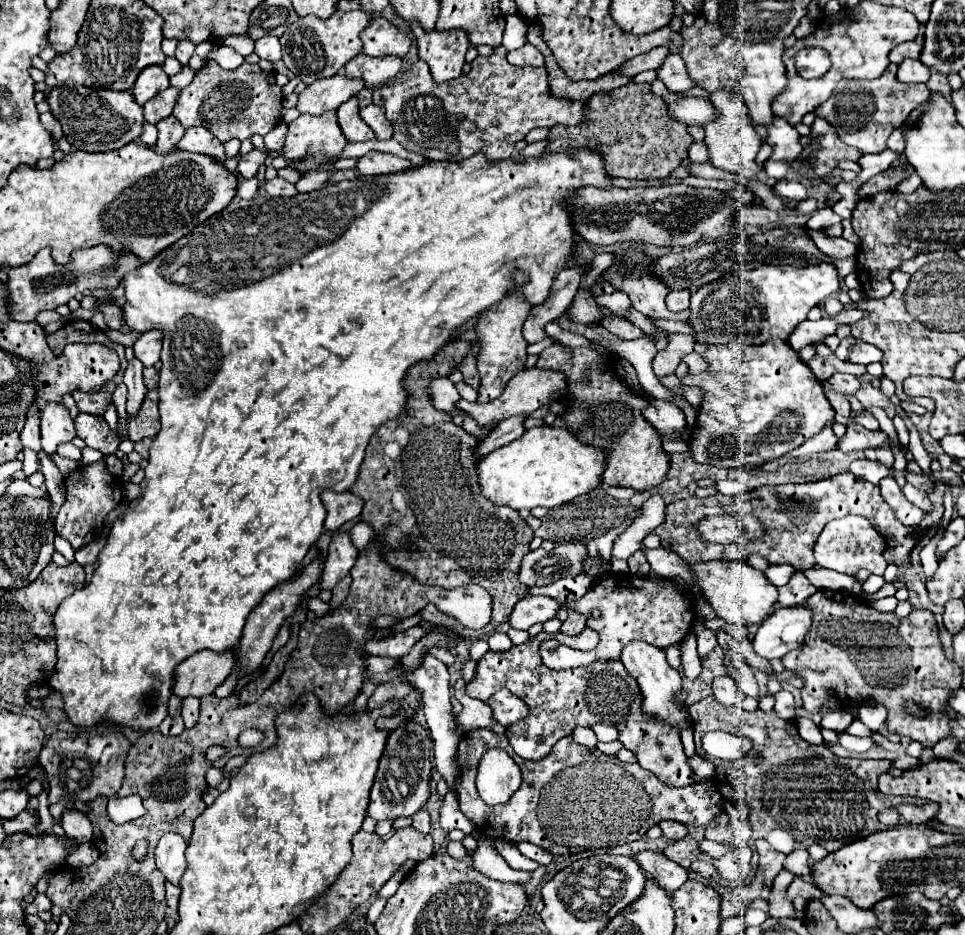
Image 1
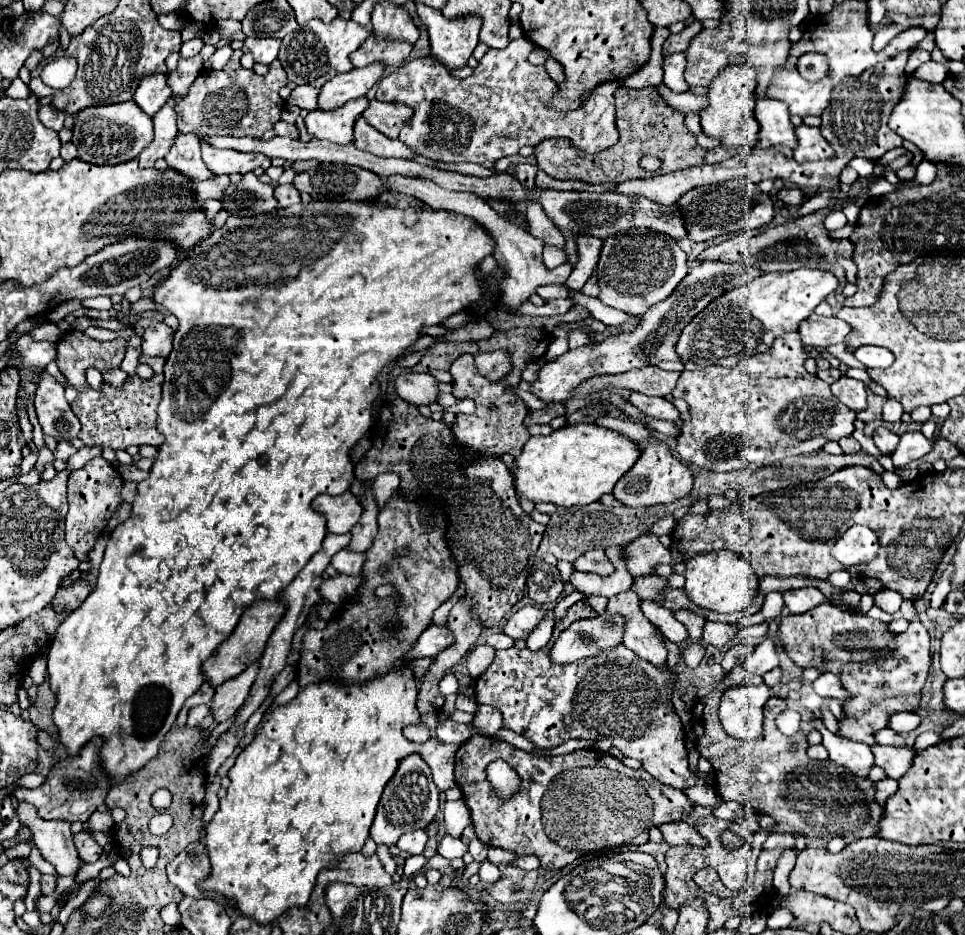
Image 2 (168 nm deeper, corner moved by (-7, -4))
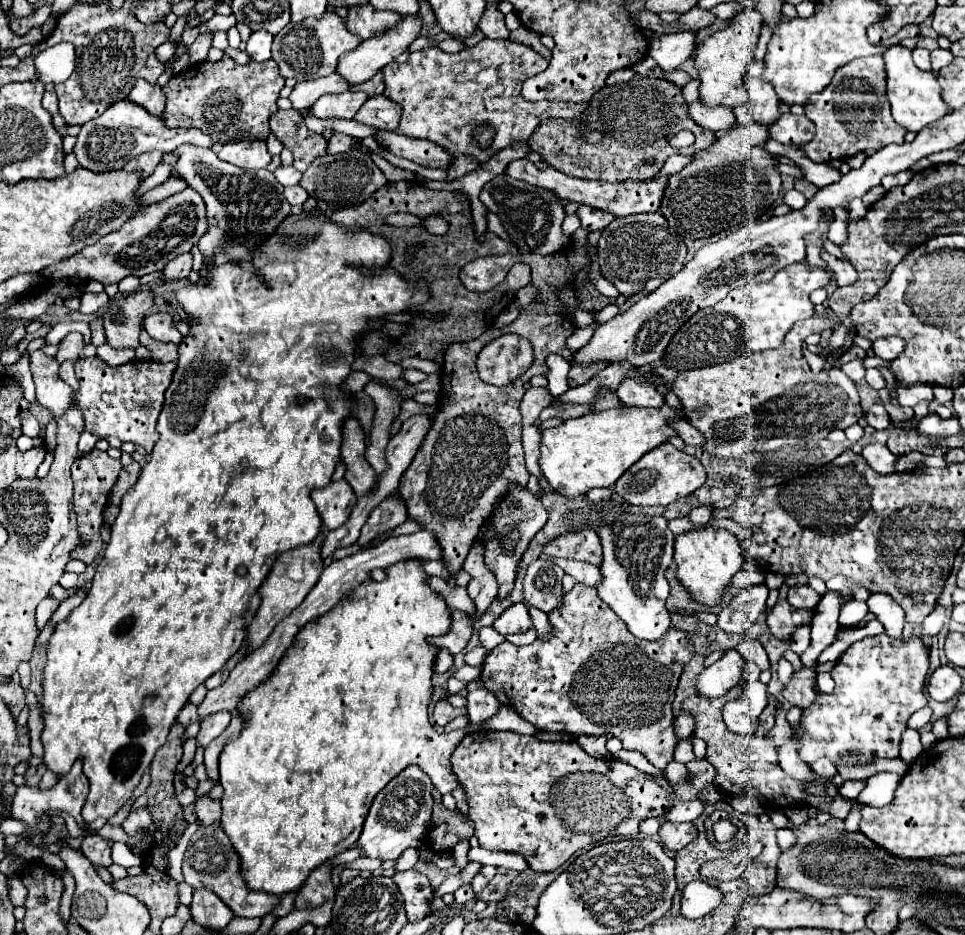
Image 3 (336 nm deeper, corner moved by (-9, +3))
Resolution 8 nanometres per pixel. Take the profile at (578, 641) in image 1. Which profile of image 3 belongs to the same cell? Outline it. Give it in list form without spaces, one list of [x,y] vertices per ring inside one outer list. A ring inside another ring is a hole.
[[[576,583],[558,609],[552,611],[554,633],[548,641],[534,641],[526,647],[516,647],[510,641],[492,649],[482,665],[480,679],[502,705],[512,707],[522,719],[532,723],[540,731],[548,733],[572,733],[572,735],[614,735],[622,741],[624,749],[640,751],[646,759],[666,769],[674,761],[674,749],[678,745],[674,729],[674,691],[684,665],[694,657],[694,647],[682,631],[670,629],[660,641],[640,641],[634,637],[624,621],[608,609],[598,597],[594,587]]]

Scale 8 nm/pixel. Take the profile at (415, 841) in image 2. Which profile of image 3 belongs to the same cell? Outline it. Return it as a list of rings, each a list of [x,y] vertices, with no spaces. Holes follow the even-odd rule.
[[[409,848],[405,850],[400,857],[396,860],[394,869],[396,871],[406,871],[414,867],[419,860],[418,850]]]

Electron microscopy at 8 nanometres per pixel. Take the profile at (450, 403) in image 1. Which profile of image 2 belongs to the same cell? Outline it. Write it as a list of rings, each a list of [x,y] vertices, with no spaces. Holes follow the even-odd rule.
[[[400,374],[394,380],[394,386],[398,396],[418,406],[420,404],[428,406],[430,402],[436,400],[436,394],[438,394],[436,380],[430,374]]]

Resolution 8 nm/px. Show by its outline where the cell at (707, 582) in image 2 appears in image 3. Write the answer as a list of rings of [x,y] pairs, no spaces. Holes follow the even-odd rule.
[[[696,529],[690,533],[682,533],[676,537],[674,545],[674,561],[676,561],[676,573],[678,581],[688,589],[690,597],[698,601],[700,605],[720,605],[726,589],[730,587],[732,577],[742,569],[746,557],[744,551],[730,531],[724,529]]]

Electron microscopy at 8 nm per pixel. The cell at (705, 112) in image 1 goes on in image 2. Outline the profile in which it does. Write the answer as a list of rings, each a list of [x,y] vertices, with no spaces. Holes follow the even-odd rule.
[[[658,84],[656,90],[660,92],[660,96],[662,96],[672,108],[676,108],[676,110],[682,112],[682,114],[700,112],[700,108],[704,108],[704,104],[708,104],[708,102],[706,102],[706,96],[694,94],[692,90],[686,90],[686,92],[676,94],[676,92],[672,92],[666,84]]]

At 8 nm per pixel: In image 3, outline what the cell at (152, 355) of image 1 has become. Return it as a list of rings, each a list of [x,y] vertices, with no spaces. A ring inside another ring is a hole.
[[[150,313],[146,315],[144,319],[144,329],[148,331],[148,335],[156,341],[162,341],[162,343],[180,343],[182,341],[182,335],[180,331],[176,329],[174,325],[174,319],[170,313]]]

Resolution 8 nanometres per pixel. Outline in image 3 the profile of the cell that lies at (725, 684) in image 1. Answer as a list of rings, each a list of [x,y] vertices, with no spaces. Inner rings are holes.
[[[762,681],[742,683],[742,693],[738,695],[738,699],[728,701],[722,707],[726,727],[732,733],[740,735],[754,733],[758,727],[758,717],[766,707],[766,703],[768,703],[768,693]]]

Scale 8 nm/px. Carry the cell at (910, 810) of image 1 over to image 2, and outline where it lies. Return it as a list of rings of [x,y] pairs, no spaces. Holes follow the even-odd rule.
[[[720,686],[714,688],[704,698],[698,698],[692,708],[696,748],[700,756],[710,760],[722,800],[734,800],[744,808],[776,818],[780,832],[804,832],[808,844],[826,844],[836,836],[842,836],[846,842],[876,836],[882,810],[874,802],[872,782],[856,778],[850,772],[830,770],[828,762],[810,760],[806,756],[806,734],[784,736],[776,728],[774,720],[786,706],[780,698],[766,702],[764,730],[756,740],[732,740],[724,728],[720,728],[718,720],[722,692],[724,690]]]

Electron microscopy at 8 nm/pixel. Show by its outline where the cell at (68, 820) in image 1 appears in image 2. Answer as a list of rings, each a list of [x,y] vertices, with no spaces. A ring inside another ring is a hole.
[[[78,832],[74,836],[74,844],[80,852],[80,860],[82,862],[96,862],[102,854],[102,848],[92,840],[92,834],[90,832]]]

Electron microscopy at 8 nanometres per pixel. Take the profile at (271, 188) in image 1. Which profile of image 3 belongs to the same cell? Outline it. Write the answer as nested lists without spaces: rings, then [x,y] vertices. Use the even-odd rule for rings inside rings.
[[[294,185],[294,187],[286,187],[284,189],[284,199],[296,207],[296,205],[302,205],[306,199],[308,199],[308,193],[300,187],[300,185]]]

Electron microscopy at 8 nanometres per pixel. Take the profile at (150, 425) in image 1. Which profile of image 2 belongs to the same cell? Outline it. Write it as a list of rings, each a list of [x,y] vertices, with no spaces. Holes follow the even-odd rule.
[[[154,374],[152,378],[138,378],[138,376],[130,376],[122,388],[114,388],[110,384],[102,384],[102,390],[94,390],[94,388],[86,388],[84,392],[78,394],[78,398],[74,400],[72,404],[72,412],[78,416],[80,424],[82,424],[82,430],[80,430],[80,440],[86,444],[86,446],[98,446],[98,448],[128,448],[130,444],[134,446],[142,446],[142,444],[148,444],[148,446],[154,446],[158,448],[162,442],[164,442],[164,436],[156,430],[156,408],[160,404],[160,390],[162,390],[162,380],[164,376],[162,374]]]

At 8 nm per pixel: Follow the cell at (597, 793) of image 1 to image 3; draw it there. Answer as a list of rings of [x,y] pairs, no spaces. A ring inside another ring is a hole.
[[[480,729],[480,731],[472,731],[468,733],[460,745],[456,747],[456,751],[452,753],[452,771],[456,773],[460,785],[464,787],[466,791],[466,797],[468,797],[468,817],[472,819],[474,823],[474,829],[476,829],[476,837],[480,839],[480,847],[484,849],[494,849],[494,851],[510,851],[510,853],[518,853],[526,859],[528,867],[532,871],[556,871],[560,865],[564,865],[576,851],[596,843],[598,837],[614,837],[614,835],[626,835],[626,837],[634,837],[640,833],[640,823],[648,817],[664,817],[672,805],[674,805],[674,789],[670,787],[668,779],[664,777],[664,781],[658,781],[658,777],[654,775],[648,775],[648,773],[642,773],[638,771],[636,767],[624,763],[624,761],[618,761],[614,757],[602,757],[602,759],[596,759],[596,757],[590,757],[576,741],[568,741],[568,743],[544,743],[544,741],[538,741],[536,737],[532,735],[518,735],[518,733],[512,733],[512,731],[486,731],[486,729]]]

